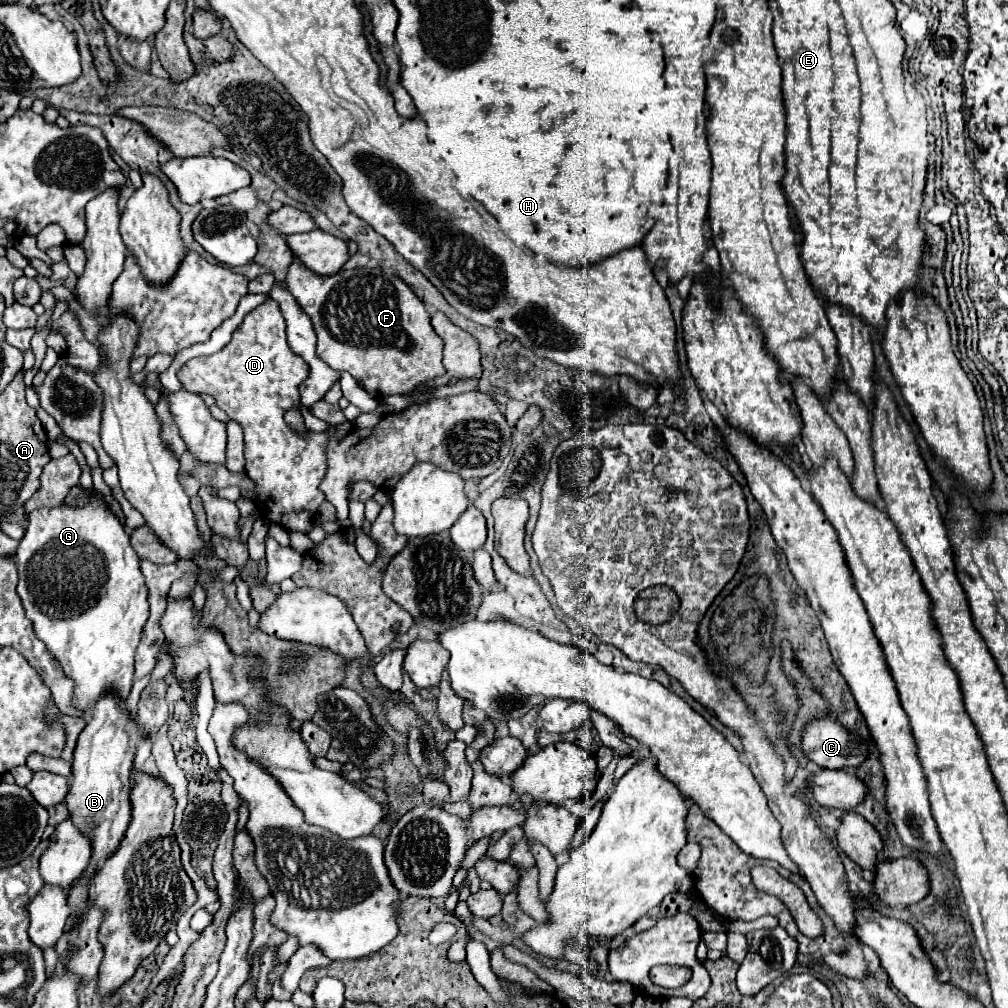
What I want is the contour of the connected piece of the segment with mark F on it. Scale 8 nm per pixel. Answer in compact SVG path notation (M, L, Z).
M294 258L286 272L286 284L292 296L296 296L302 310L312 318L316 336L318 336L318 356L334 370L346 370L368 394L372 396L394 396L408 394L422 382L446 374L442 364L442 346L444 342L436 336L430 314L424 308L424 302L416 298L406 282L384 272L370 268L342 270L334 276L318 276L306 268L300 260Z

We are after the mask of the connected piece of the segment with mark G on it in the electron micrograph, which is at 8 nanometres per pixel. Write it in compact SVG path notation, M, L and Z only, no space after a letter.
M88 488L84 492L90 496L86 506L74 508L62 502L54 508L38 508L30 512L26 534L16 550L20 576L18 594L26 608L26 616L32 620L36 636L56 656L66 676L76 682L74 706L78 710L88 710L110 686L118 688L122 700L130 694L134 652L150 614L148 588L144 584L144 574L140 572L140 558L130 544L130 534L98 490Z

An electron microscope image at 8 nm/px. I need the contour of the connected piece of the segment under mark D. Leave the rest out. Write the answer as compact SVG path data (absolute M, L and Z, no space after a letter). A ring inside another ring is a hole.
M268 298L248 312L240 328L232 334L232 340L220 352L194 358L180 372L180 382L186 390L214 396L218 408L240 424L246 446L246 474L256 486L254 492L260 500L262 516L290 532L302 534L310 532L314 514L324 502L318 486L328 466L328 434L298 434L284 420L284 412L300 406L298 386L308 378L308 370L308 364L288 348L286 322L280 306Z

